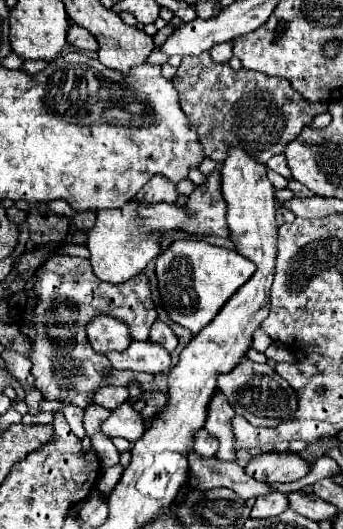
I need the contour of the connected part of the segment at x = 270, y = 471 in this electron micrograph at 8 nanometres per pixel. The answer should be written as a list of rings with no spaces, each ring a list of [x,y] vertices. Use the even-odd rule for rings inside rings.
[[[263,453],[249,461],[245,473],[265,483],[293,483],[309,473],[309,463],[293,453]]]

